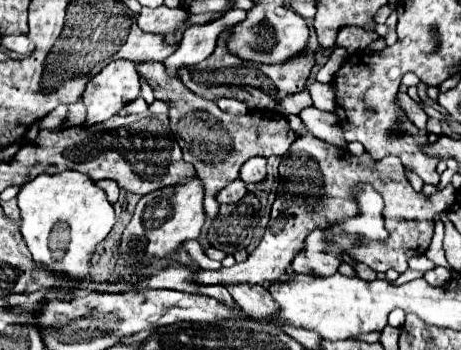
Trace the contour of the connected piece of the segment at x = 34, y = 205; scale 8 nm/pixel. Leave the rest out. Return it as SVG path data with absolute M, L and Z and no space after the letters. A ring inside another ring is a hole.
M62 171L62 173L40 173L34 179L30 179L28 183L24 183L20 187L18 193L18 207L20 207L20 217L22 217L22 237L34 257L36 263L42 263L46 267L50 267L52 271L64 271L70 279L84 279L88 275L88 267L90 267L90 257L96 249L96 245L110 233L112 225L114 225L114 209L106 199L106 191L100 189L96 185L96 181L92 181L88 175L80 173L80 171ZM56 221L66 221L70 225L70 243L66 251L60 251L56 257L56 251L50 249L50 231L52 225Z

